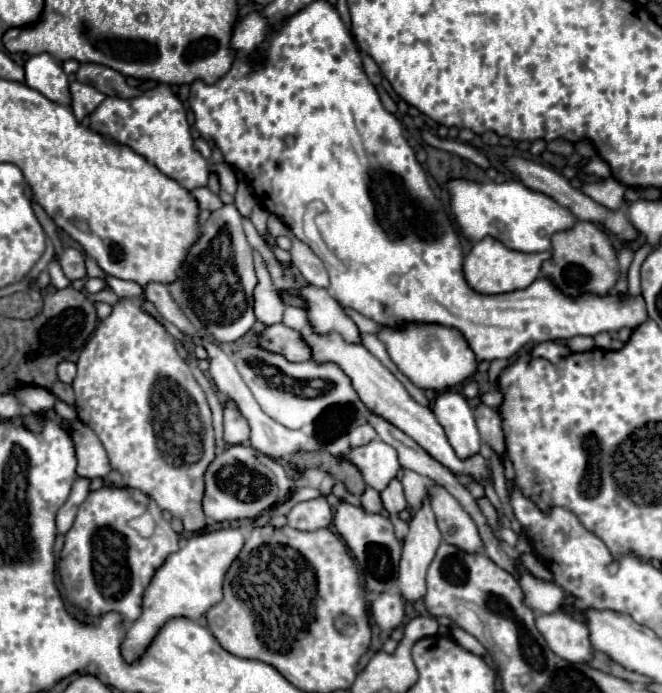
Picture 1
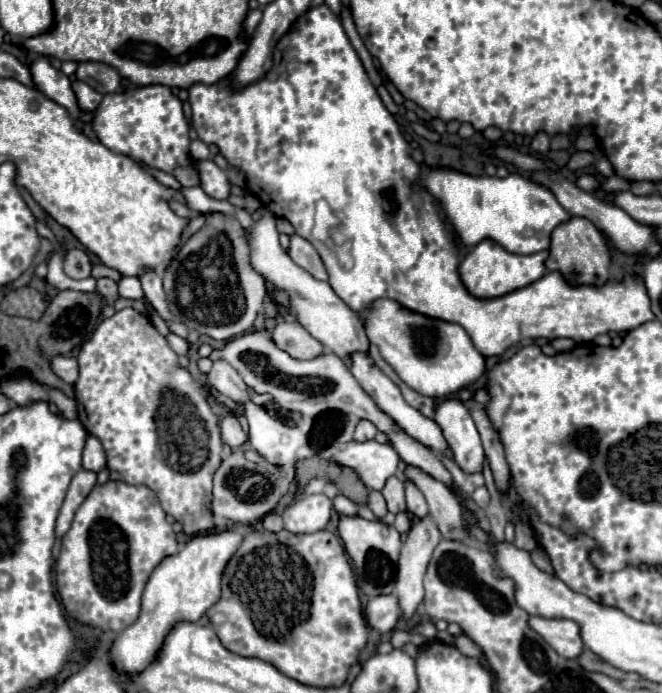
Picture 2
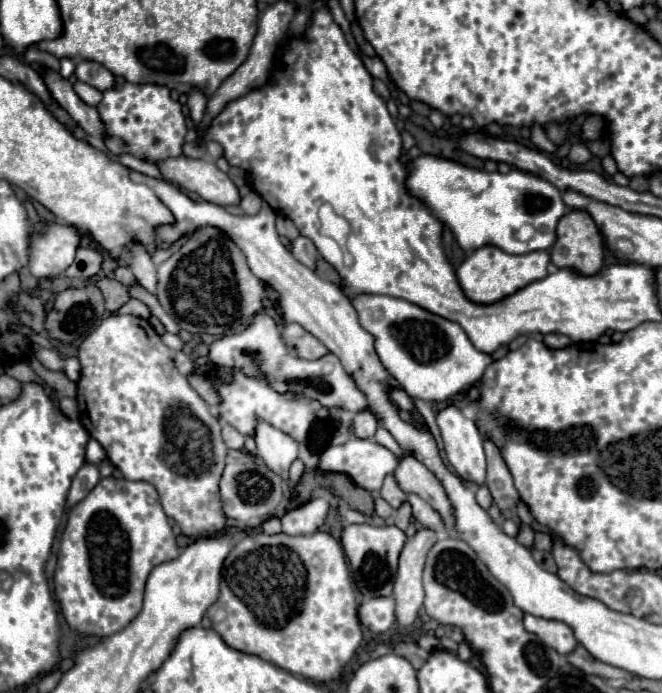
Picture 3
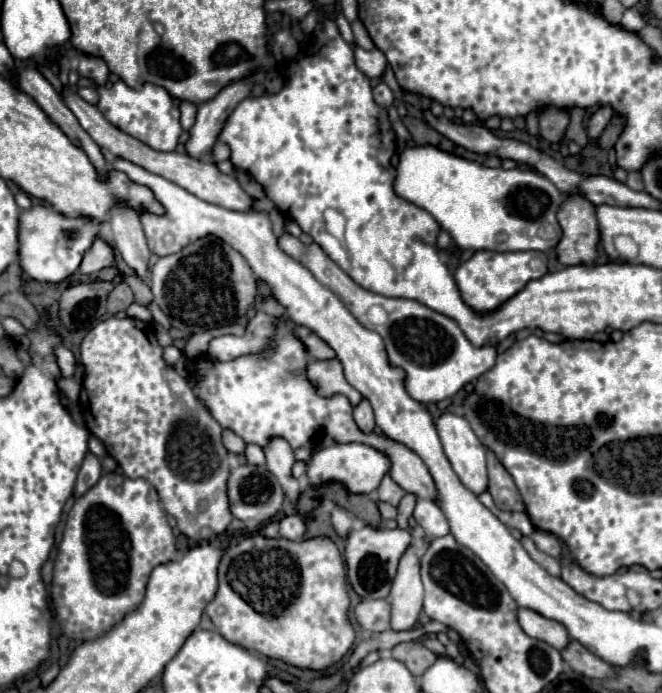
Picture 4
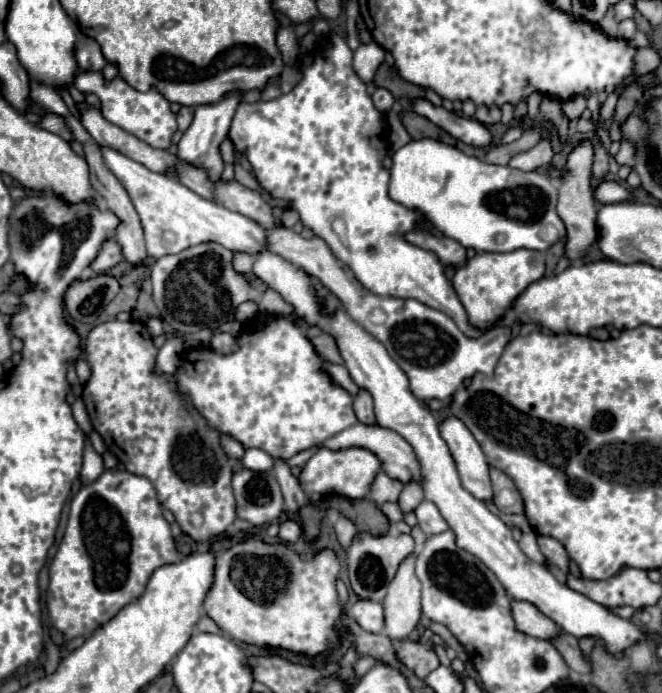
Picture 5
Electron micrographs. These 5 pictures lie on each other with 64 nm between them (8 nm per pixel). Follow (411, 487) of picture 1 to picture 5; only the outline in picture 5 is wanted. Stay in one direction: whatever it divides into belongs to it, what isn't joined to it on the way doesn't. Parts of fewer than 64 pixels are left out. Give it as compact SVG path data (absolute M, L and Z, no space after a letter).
M422 500L420 506L414 510L416 518L418 518L418 526L424 530L424 534L432 536L432 534L442 534L448 530L446 520L442 518L440 510L436 508L436 504L432 504L430 500Z

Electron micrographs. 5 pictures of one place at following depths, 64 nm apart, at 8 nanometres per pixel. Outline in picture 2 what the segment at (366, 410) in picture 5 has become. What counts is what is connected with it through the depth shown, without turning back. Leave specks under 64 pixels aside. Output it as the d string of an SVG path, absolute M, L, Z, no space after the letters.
M360 420L358 426L356 426L356 430L354 430L354 440L356 440L356 442L374 440L376 434L378 434L378 430L376 430L376 426L374 426L372 422L368 422L368 420Z

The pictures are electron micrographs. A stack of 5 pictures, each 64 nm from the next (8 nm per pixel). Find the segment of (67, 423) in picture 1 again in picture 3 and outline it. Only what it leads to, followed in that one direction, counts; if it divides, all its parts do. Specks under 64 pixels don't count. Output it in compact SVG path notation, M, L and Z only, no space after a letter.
M90 438L88 446L86 446L86 462L88 462L88 464L94 464L94 466L100 466L100 462L102 462L104 458L106 458L104 448L100 448L100 444L98 444L94 438Z

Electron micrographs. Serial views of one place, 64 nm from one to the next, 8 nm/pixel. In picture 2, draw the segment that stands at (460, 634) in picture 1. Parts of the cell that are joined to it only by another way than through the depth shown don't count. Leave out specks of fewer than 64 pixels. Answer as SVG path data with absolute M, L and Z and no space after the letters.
M461 634L455 638L455 646L465 656L477 658L482 654L481 649L465 634Z

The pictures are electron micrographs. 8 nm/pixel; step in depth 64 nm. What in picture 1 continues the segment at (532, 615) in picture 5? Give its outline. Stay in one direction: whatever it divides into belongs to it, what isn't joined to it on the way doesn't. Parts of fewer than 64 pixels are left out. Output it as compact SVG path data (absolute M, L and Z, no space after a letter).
M564 612L540 614L536 626L546 638L554 654L568 662L588 664L594 656L594 646L590 642L590 632L582 622L576 622Z

